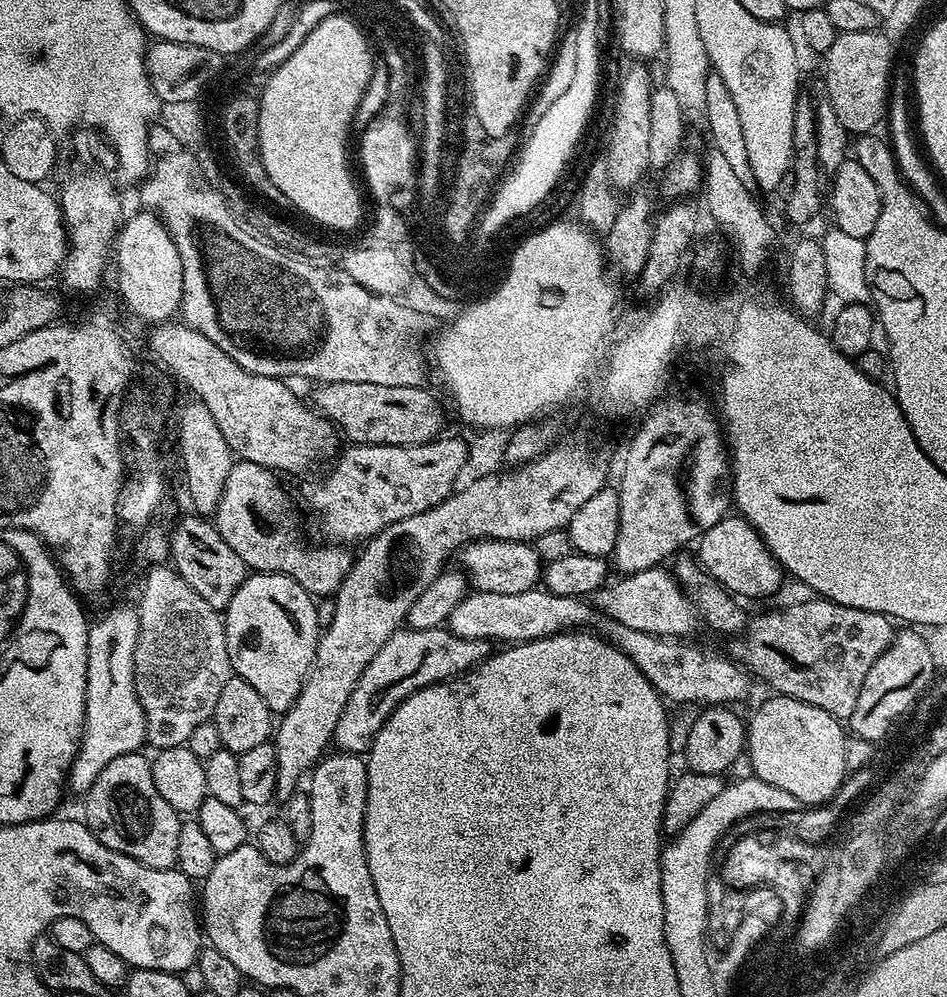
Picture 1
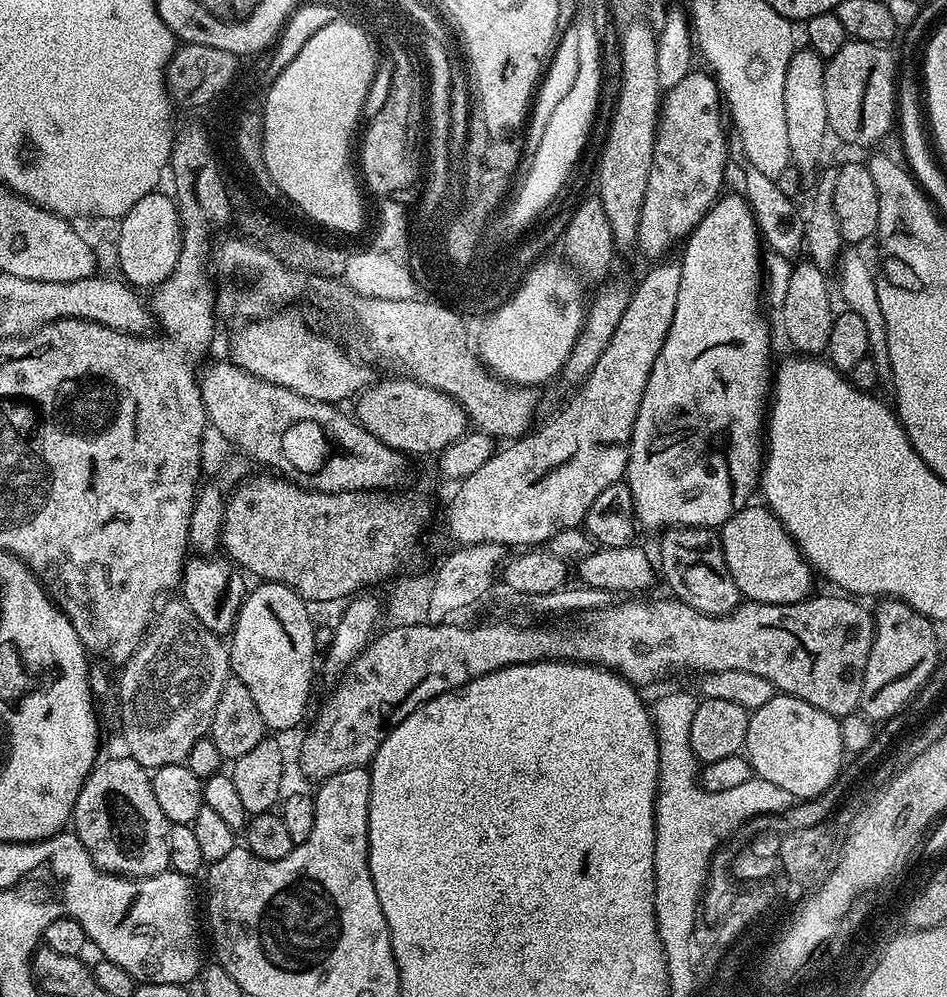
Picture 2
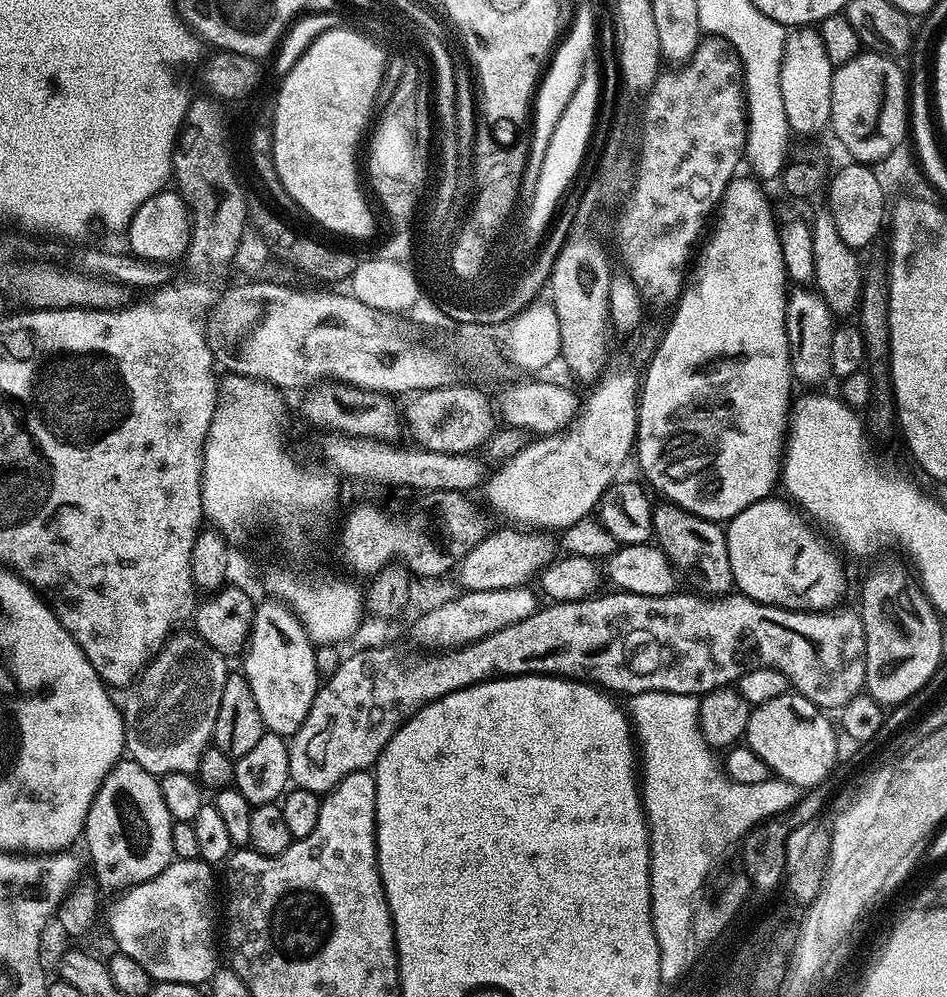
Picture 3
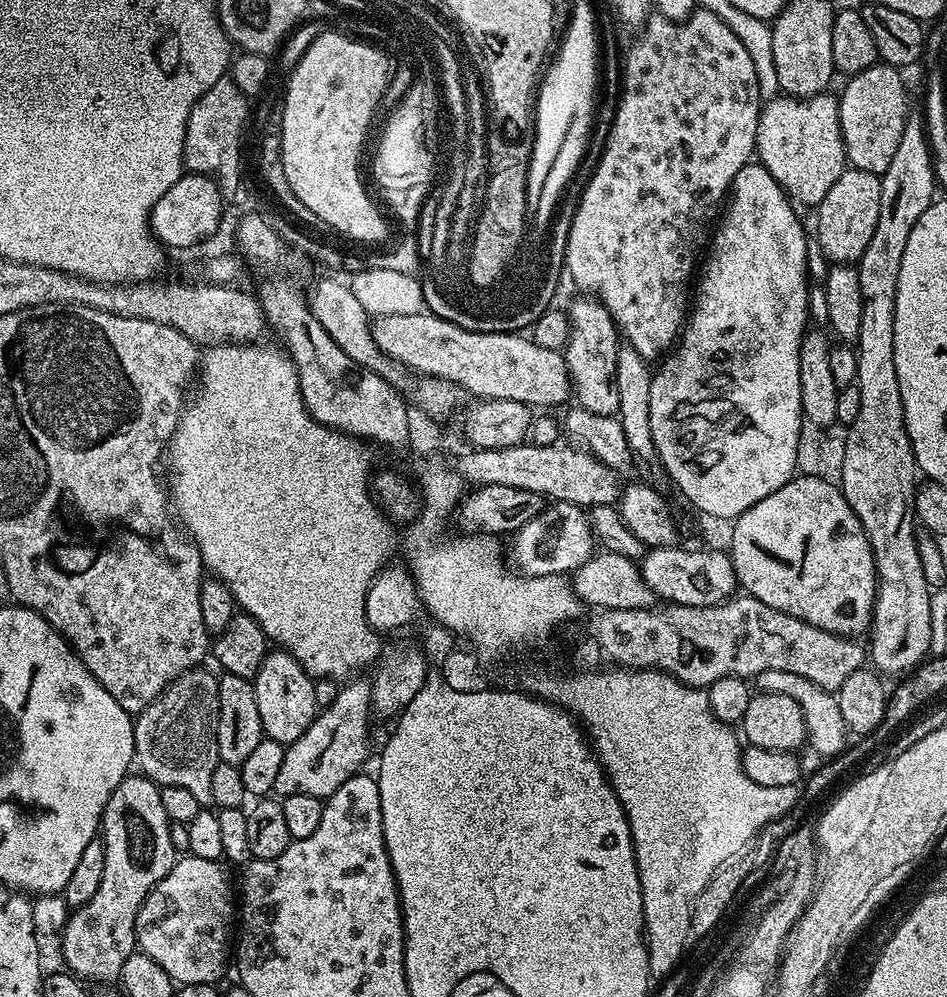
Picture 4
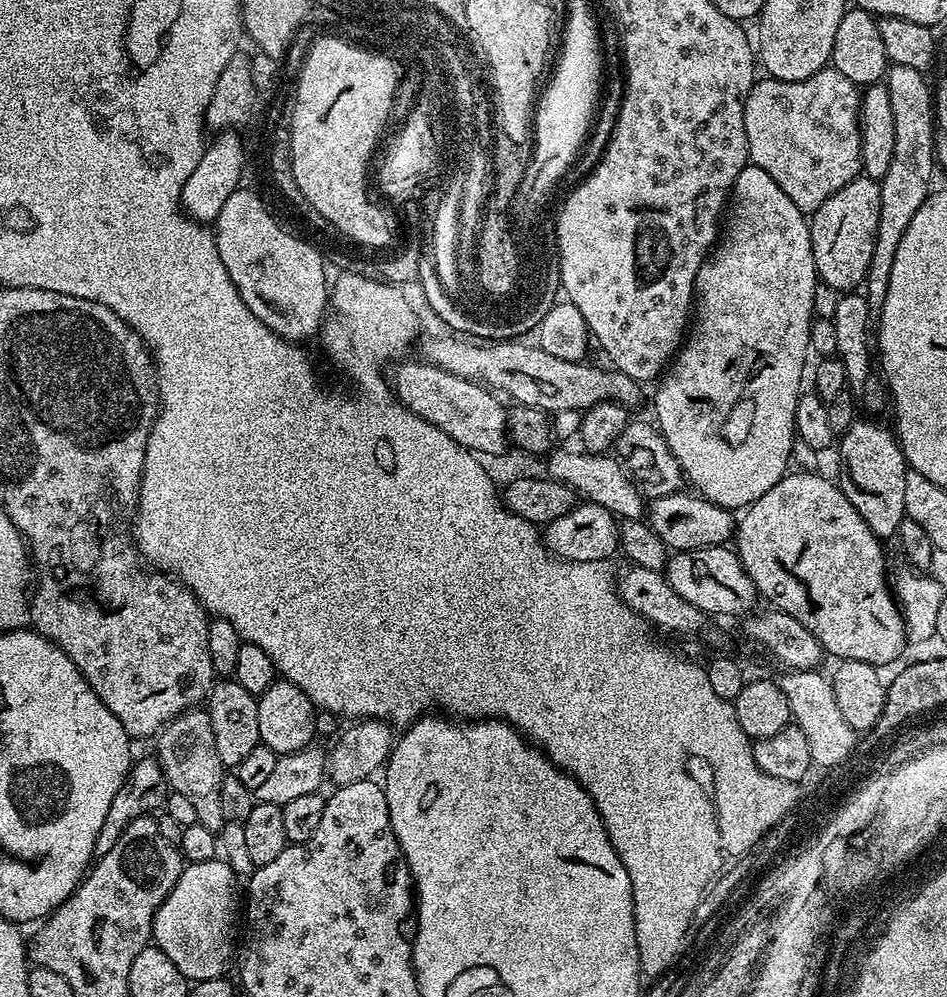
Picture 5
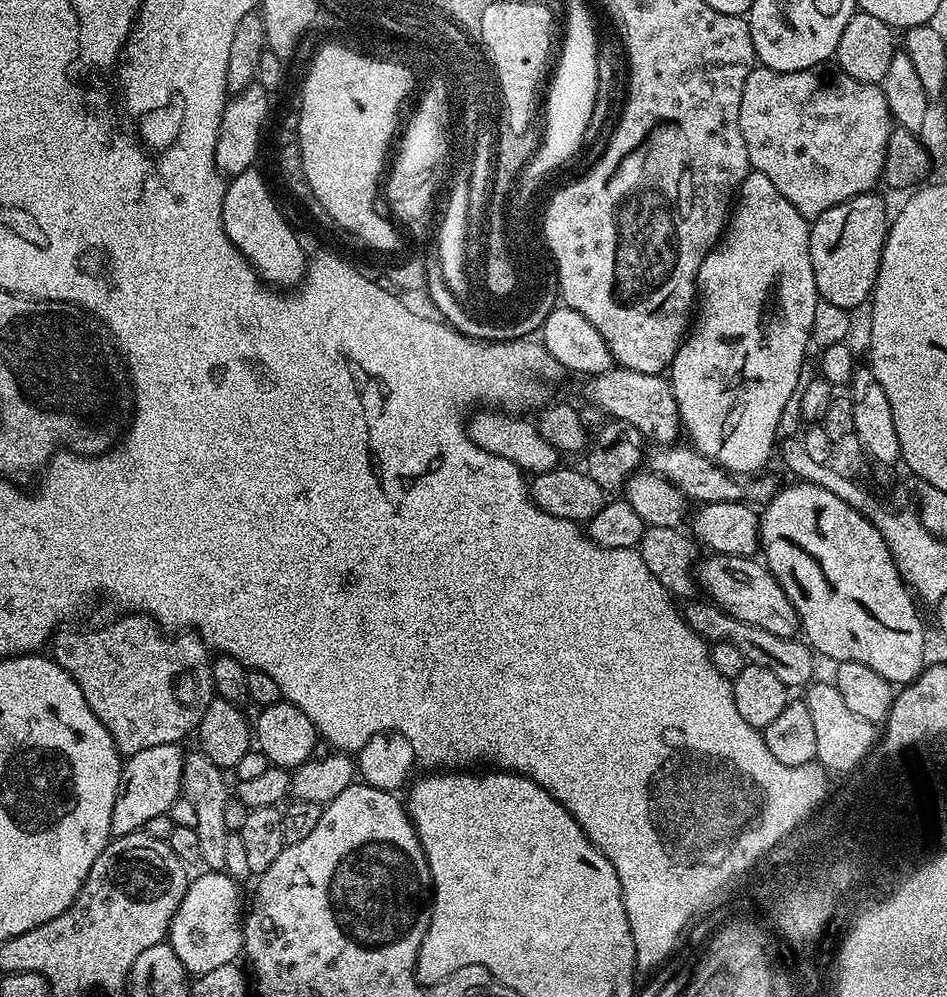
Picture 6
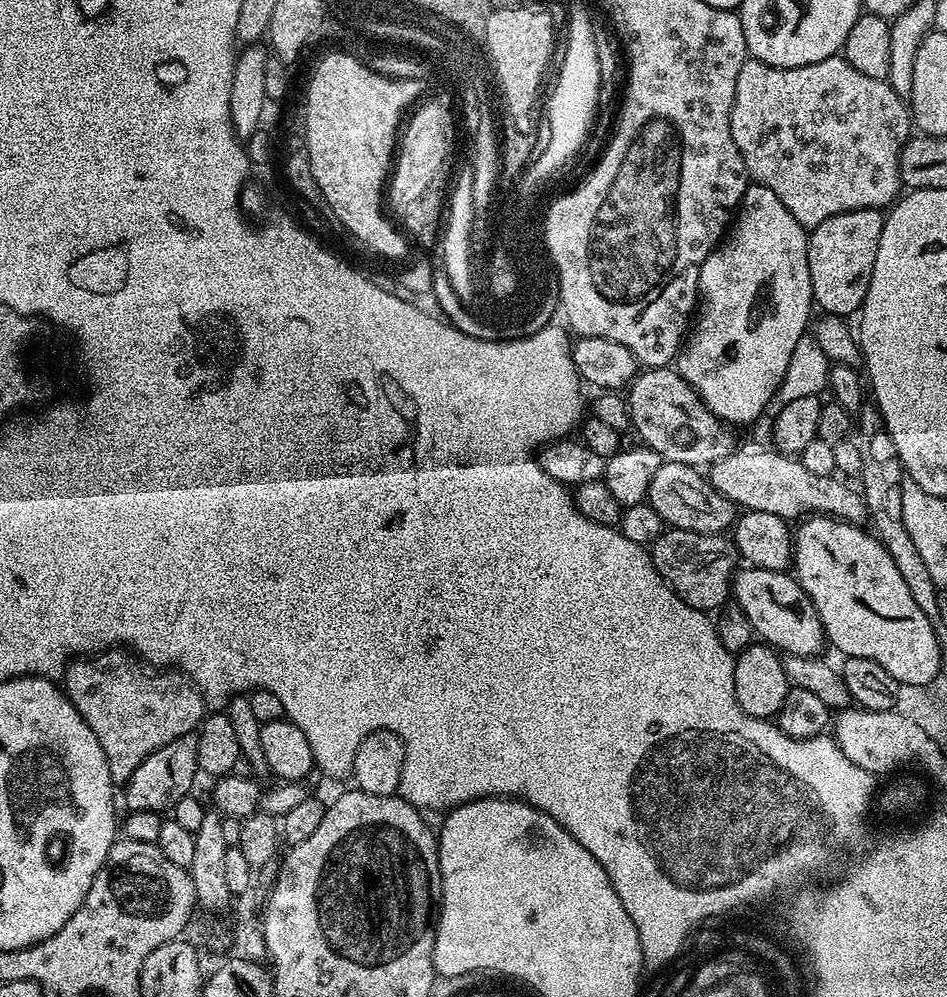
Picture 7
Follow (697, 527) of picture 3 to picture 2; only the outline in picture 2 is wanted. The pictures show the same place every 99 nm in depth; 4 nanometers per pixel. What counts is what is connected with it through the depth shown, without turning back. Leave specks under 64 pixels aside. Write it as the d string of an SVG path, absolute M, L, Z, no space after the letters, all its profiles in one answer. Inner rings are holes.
M667 529L661 538L658 564L662 578L665 578L675 599L707 616L724 616L740 606L740 591L725 564L720 537L713 529Z

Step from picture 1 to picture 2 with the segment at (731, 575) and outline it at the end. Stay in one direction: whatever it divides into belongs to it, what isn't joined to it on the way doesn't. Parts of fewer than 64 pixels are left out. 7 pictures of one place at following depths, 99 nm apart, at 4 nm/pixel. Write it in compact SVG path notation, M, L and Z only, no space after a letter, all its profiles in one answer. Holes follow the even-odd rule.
M744 506L733 511L732 516L719 529L718 535L720 543L723 544L725 564L729 568L729 573L737 583L741 597L745 601L754 604L796 604L800 600L809 599L813 595L812 576L814 569L804 555L800 552L800 547L794 543L788 535L780 520L767 507L752 508Z

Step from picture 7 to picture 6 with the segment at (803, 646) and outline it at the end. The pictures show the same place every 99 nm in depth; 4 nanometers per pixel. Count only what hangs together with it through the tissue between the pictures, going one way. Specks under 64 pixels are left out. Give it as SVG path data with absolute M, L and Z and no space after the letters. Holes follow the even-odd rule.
M715 554L707 558L709 560L702 564L702 588L709 592L707 595L717 608L723 608L729 616L750 626L762 626L762 630L770 630L770 634L795 637L801 631L800 619L790 598L786 598L780 583L759 559Z

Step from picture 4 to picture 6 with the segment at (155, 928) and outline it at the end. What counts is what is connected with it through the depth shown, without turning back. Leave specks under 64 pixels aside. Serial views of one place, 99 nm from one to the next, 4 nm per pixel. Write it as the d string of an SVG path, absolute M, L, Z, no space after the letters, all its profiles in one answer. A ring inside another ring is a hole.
M204 870L201 876L191 881L168 927L167 943L172 945L174 954L182 958L182 966L190 974L218 970L218 966L233 963L241 955L244 946L244 926L240 912L241 885L223 870Z

